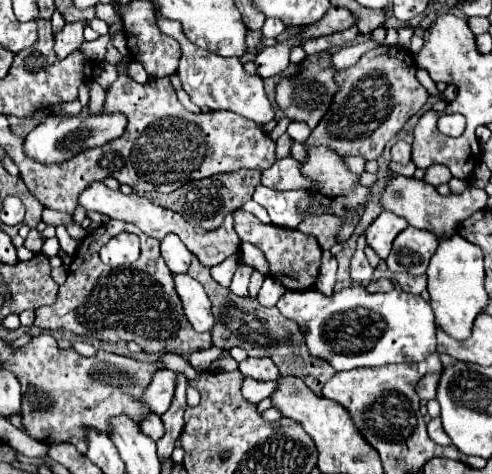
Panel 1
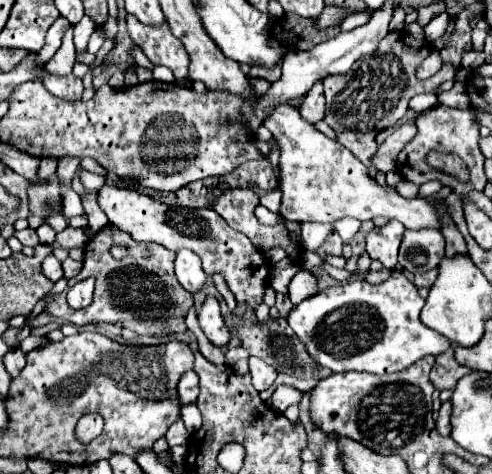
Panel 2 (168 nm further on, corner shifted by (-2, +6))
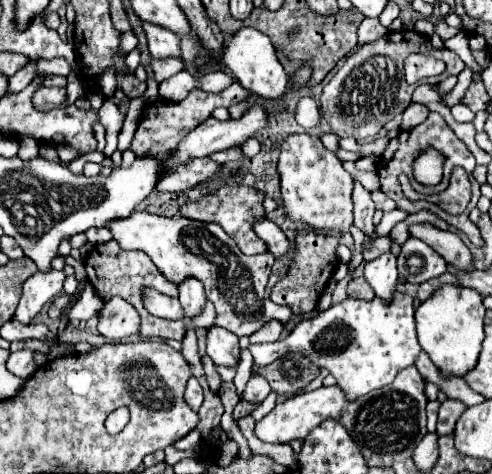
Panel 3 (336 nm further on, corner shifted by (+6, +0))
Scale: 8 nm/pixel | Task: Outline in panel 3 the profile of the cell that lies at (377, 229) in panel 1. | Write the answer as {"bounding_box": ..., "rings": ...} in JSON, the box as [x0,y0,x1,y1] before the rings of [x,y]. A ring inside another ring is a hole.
{"bounding_box":[364,254,398,302],"rings":[[[382,254],[380,258],[366,262],[364,278],[368,280],[378,298],[390,302],[396,292],[396,278],[398,278],[396,258],[392,254]]]}

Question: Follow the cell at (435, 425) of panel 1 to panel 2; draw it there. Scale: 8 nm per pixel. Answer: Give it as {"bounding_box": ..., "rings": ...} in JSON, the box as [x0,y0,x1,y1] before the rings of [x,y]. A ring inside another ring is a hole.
{"bounding_box":[436,402,452,436],"rings":[[[444,402],[440,406],[438,420],[436,420],[436,432],[440,436],[448,436],[450,434],[450,410],[452,410],[452,404],[450,402]]]}

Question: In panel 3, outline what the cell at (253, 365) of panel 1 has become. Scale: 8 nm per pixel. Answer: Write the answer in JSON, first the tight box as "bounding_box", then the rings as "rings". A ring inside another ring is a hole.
{"bounding_box":[242,376,270,404],"rings":[[[252,376],[252,378],[248,380],[248,386],[246,386],[242,398],[244,398],[246,402],[256,402],[256,404],[260,404],[268,394],[270,394],[268,382],[266,382],[262,376]]]}

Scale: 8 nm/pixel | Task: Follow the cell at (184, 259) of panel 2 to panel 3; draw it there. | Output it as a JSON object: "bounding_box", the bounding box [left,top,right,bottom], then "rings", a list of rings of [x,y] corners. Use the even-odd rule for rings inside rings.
{"bounding_box":[178,278,206,318],"rings":[[[194,278],[184,280],[178,286],[178,292],[180,292],[180,304],[182,304],[186,318],[194,318],[204,310],[206,294],[204,294],[204,288],[200,286],[198,280],[194,280]]]}

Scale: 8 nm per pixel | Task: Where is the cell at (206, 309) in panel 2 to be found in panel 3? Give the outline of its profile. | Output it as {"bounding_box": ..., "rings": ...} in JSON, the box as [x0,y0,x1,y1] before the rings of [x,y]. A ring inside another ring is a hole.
{"bounding_box":[206,326,240,368],"rings":[[[212,326],[208,330],[206,344],[208,344],[208,356],[216,366],[232,368],[240,364],[240,346],[238,346],[238,338],[232,332]]]}

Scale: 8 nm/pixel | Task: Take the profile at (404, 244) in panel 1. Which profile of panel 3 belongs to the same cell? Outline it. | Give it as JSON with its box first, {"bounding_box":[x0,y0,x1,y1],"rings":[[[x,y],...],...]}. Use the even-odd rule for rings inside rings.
{"bounding_box":[398,238,446,284],"rings":[[[408,238],[398,256],[398,272],[412,284],[428,282],[446,272],[444,258],[418,238]]]}

